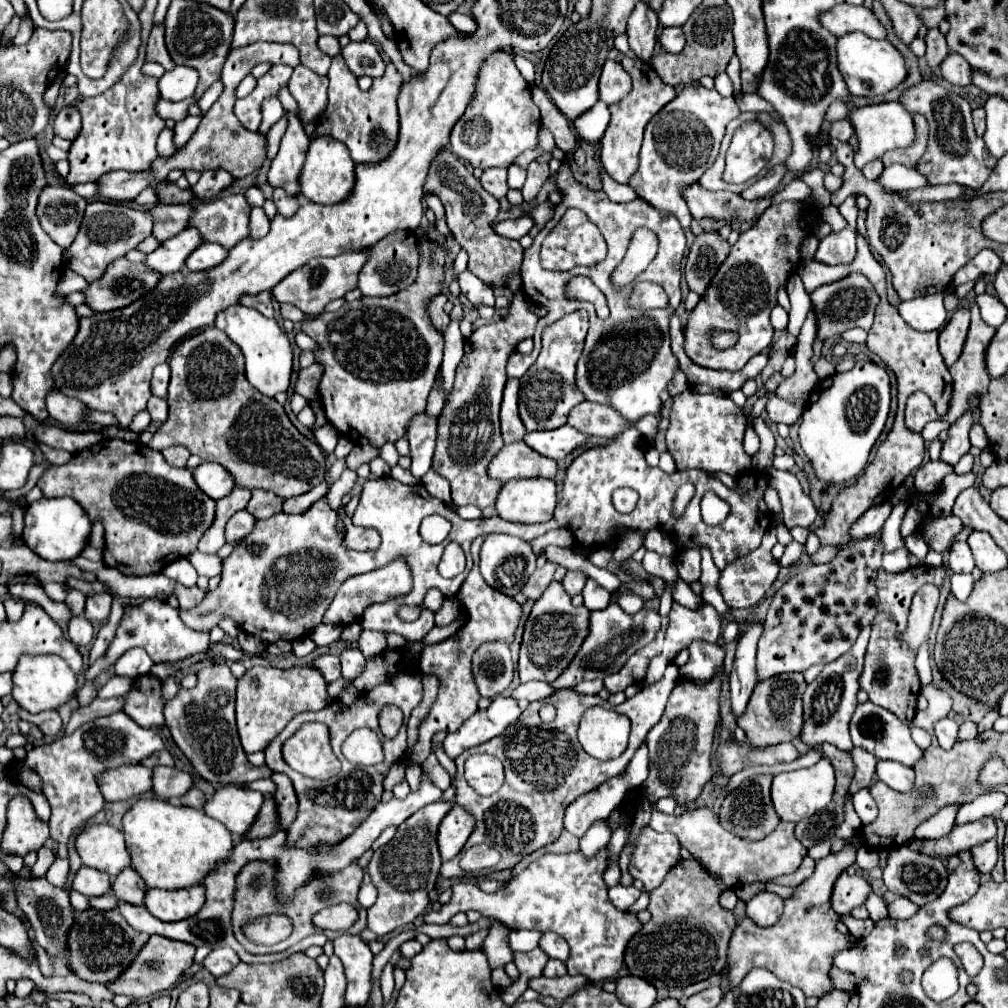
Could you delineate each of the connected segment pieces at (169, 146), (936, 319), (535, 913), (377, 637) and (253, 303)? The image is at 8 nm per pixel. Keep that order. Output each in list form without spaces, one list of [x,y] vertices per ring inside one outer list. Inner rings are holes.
[[[162,131],[162,133],[160,133],[160,137],[157,139],[156,149],[162,157],[172,155],[172,153],[176,151],[176,145],[174,145],[174,135],[172,135],[172,137],[166,137],[166,133]]]
[[[949,285],[936,295],[902,301],[898,305],[898,311],[902,319],[916,331],[940,331],[946,323],[946,309],[942,305],[942,297],[950,293],[955,293],[953,285]]]
[[[600,849],[594,857],[584,857],[582,851],[566,855],[548,853],[508,883],[502,883],[496,893],[484,893],[468,881],[454,883],[450,903],[438,913],[426,913],[424,923],[448,923],[458,911],[476,909],[486,917],[496,917],[508,929],[554,931],[570,945],[570,959],[566,961],[570,975],[584,975],[592,983],[612,979],[624,967],[628,941],[642,929],[642,923],[636,915],[618,911],[608,901],[608,885],[602,877],[604,867],[608,867],[608,849]]]
[[[362,629],[360,637],[358,637],[358,647],[362,649],[362,653],[364,653],[366,657],[378,655],[378,653],[386,647],[386,637],[384,637],[384,633],[380,633],[380,631]]]
[[[262,291],[258,295],[244,295],[242,305],[258,309],[262,315],[266,317],[274,317],[274,307],[272,307],[272,293],[270,291]]]

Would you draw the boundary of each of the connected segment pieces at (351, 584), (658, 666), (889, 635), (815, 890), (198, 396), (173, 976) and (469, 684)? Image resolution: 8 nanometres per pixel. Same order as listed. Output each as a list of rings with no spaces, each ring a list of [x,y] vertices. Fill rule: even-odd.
[[[398,559],[398,561],[392,561],[390,565],[386,567],[380,567],[376,571],[370,571],[368,575],[358,575],[358,577],[350,577],[346,579],[334,601],[330,603],[328,607],[328,613],[324,615],[324,623],[336,623],[336,625],[348,625],[348,623],[356,623],[360,621],[364,609],[370,605],[370,603],[376,603],[376,601],[386,601],[388,597],[398,597],[398,595],[404,595],[412,589],[412,577],[410,577],[410,569],[408,565]]]
[[[674,603],[668,617],[670,625],[666,631],[664,653],[660,653],[656,661],[650,663],[644,683],[656,683],[662,677],[666,665],[670,665],[672,659],[692,641],[702,639],[716,643],[716,639],[720,637],[720,615],[712,605],[704,605],[698,611],[692,611],[680,603]]]
[[[926,565],[906,569],[904,573],[886,573],[880,569],[876,577],[880,607],[872,621],[872,635],[870,635],[870,643],[866,651],[864,671],[860,675],[860,687],[868,693],[872,703],[892,711],[908,727],[912,727],[912,719],[916,715],[916,701],[920,695],[920,687],[918,687],[918,677],[916,677],[916,667],[914,667],[914,655],[906,649],[906,645],[898,639],[898,635],[908,625],[908,611],[910,611],[914,593],[924,583],[940,585],[942,581],[944,581],[942,567],[932,569]]]
[[[846,847],[838,855],[828,855],[826,859],[816,861],[816,871],[810,879],[796,887],[792,899],[786,899],[784,915],[780,921],[768,929],[742,919],[734,929],[730,947],[728,947],[728,981],[730,987],[738,987],[740,981],[754,967],[764,967],[772,971],[782,981],[800,987],[806,997],[822,997],[832,991],[832,983],[828,977],[828,969],[832,967],[834,951],[848,949],[854,943],[854,937],[844,935],[836,929],[838,913],[830,907],[830,893],[836,877],[856,861],[856,847]]]
[[[208,327],[202,333],[184,339],[172,351],[170,357],[170,387],[168,387],[168,421],[154,433],[148,443],[150,449],[162,451],[170,445],[184,445],[190,453],[198,455],[202,461],[214,461],[228,469],[234,479],[234,487],[246,489],[266,489],[274,491],[278,497],[294,497],[310,491],[324,481],[324,471],[316,469],[312,473],[312,441],[306,439],[288,419],[284,407],[272,399],[264,397],[260,391],[252,389],[244,375],[244,355],[238,345],[234,345],[224,331]]]
[[[152,935],[148,943],[144,945],[144,949],[136,955],[132,965],[128,965],[124,973],[120,973],[120,979],[106,983],[106,987],[114,995],[126,995],[132,999],[150,999],[156,993],[164,993],[172,989],[180,981],[182,973],[194,963],[194,953],[196,953],[194,945],[188,945],[184,941],[172,941],[160,935]]]
[[[478,537],[472,543],[472,571],[468,573],[464,585],[460,587],[458,599],[462,601],[464,607],[468,607],[468,621],[466,625],[448,641],[442,641],[438,645],[426,647],[422,657],[420,657],[420,671],[422,673],[432,673],[440,677],[440,693],[438,699],[434,701],[428,717],[420,723],[418,727],[418,741],[414,745],[414,753],[412,753],[412,761],[414,763],[424,763],[426,757],[430,755],[430,739],[436,731],[452,731],[452,729],[460,729],[460,725],[472,717],[472,713],[478,711],[478,689],[474,685],[472,679],[472,667],[470,667],[470,657],[472,653],[486,641],[496,641],[496,639],[504,639],[506,643],[510,643],[514,639],[514,631],[518,625],[518,619],[522,615],[522,607],[512,601],[508,595],[492,589],[478,571],[478,551],[480,551],[480,543],[484,537]]]

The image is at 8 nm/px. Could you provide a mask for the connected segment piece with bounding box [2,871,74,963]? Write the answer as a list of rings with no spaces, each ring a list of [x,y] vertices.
[[[12,871],[2,877],[14,885],[18,907],[24,911],[26,919],[30,921],[40,947],[44,947],[52,959],[56,957],[62,963],[66,963],[66,933],[74,919],[74,911],[68,901],[68,891],[60,887],[52,887],[44,877],[20,877]]]

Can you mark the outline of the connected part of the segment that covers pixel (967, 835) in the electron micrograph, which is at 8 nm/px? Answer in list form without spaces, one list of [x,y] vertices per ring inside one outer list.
[[[984,817],[980,821],[954,827],[946,837],[936,839],[936,841],[928,841],[924,847],[918,847],[918,843],[910,843],[910,847],[920,849],[926,855],[952,857],[954,853],[958,853],[962,849],[972,849],[974,845],[984,843],[992,837],[996,837],[996,819]]]

